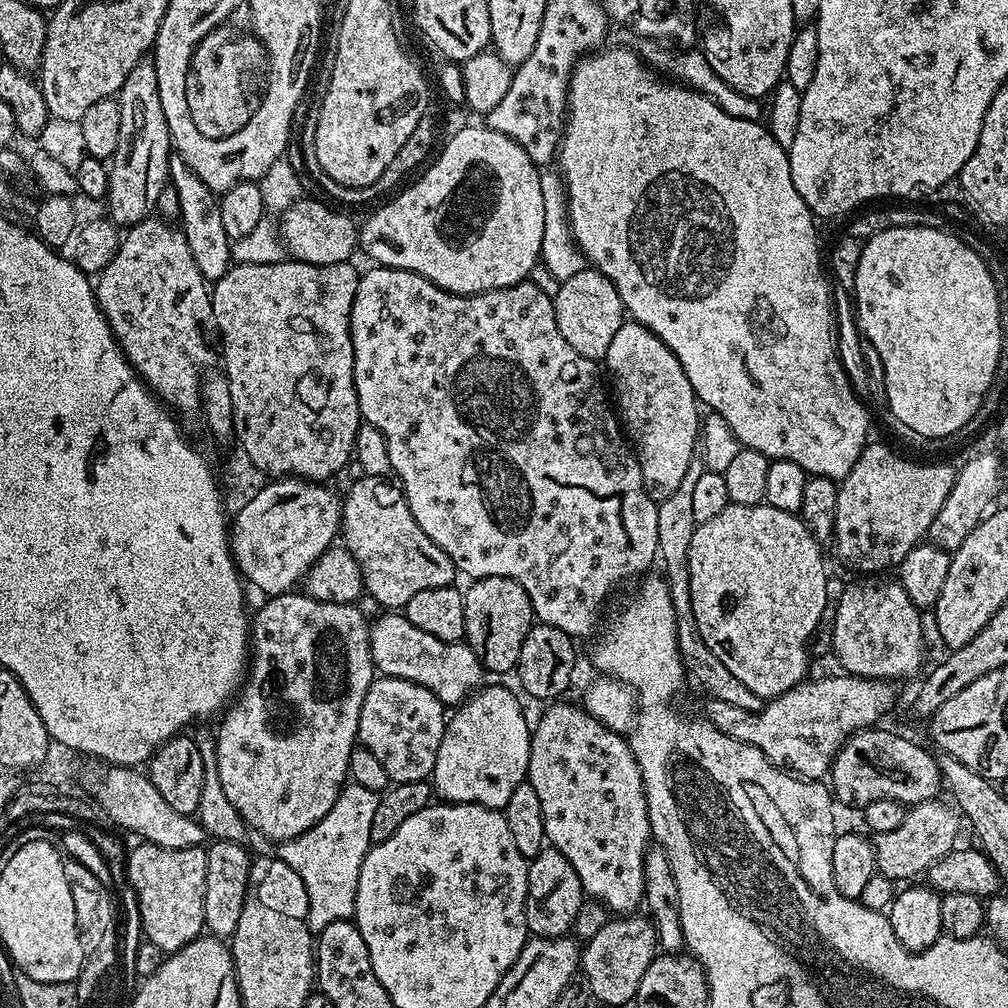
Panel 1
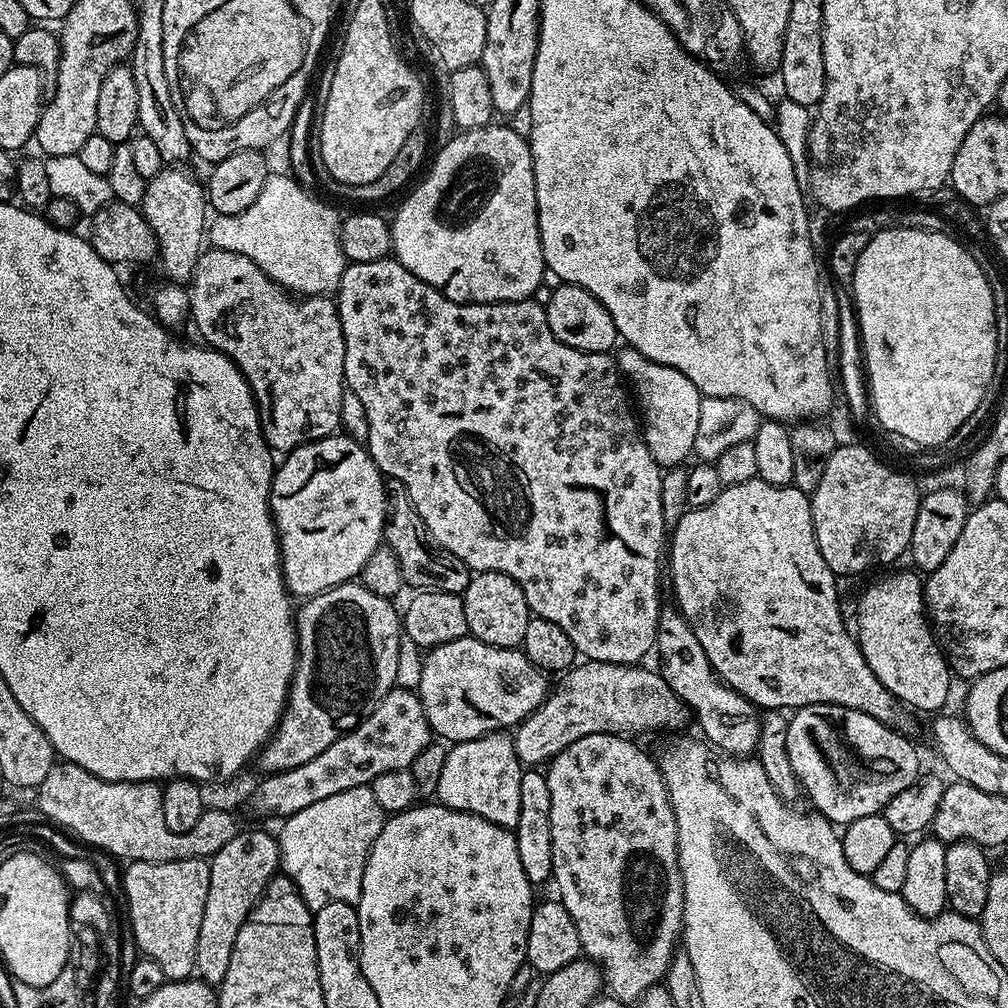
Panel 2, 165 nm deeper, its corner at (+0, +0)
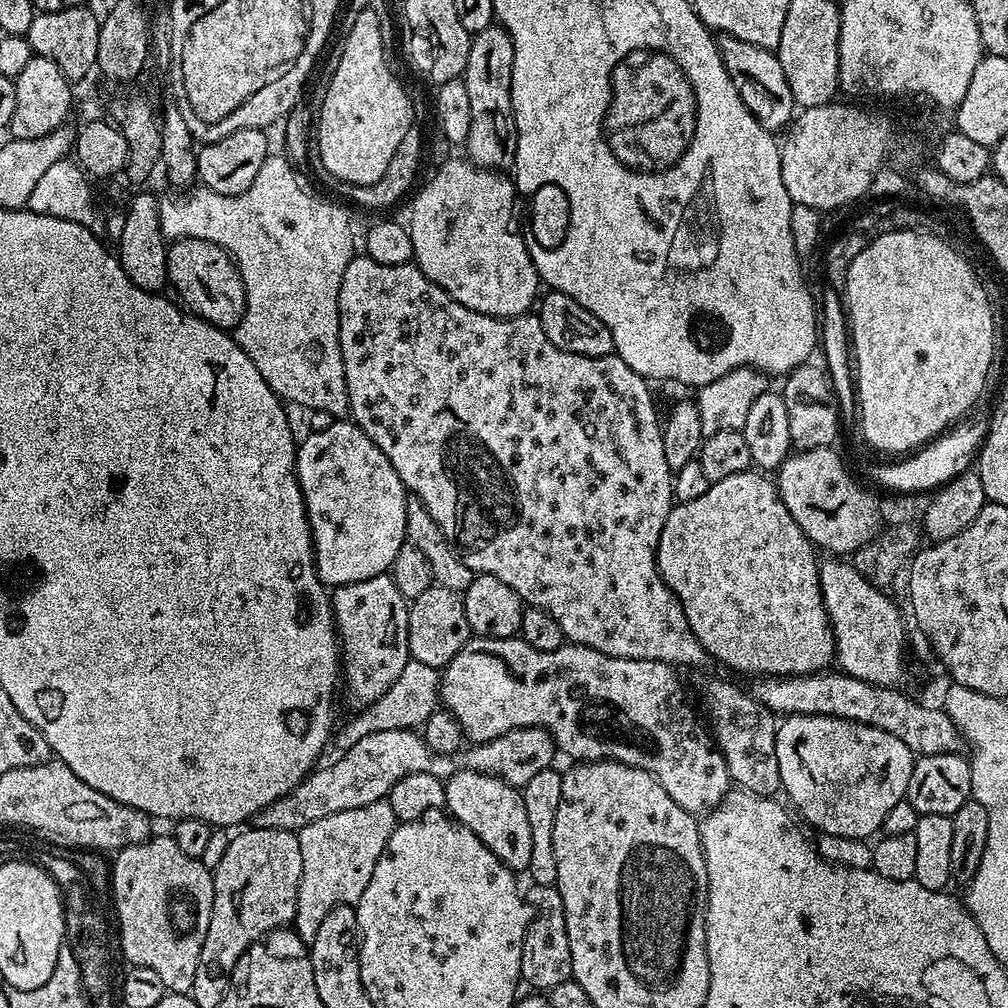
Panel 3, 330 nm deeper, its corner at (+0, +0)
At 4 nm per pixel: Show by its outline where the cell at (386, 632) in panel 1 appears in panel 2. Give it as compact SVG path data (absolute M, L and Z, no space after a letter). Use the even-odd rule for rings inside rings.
M469 634L454 642L427 649L421 662L418 695L431 731L441 741L473 740L491 732L511 729L540 707L550 691L549 677L527 660L520 648L499 648Z

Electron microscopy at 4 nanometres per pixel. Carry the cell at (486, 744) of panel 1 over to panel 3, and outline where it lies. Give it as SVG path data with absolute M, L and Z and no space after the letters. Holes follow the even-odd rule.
M459 769L444 780L444 802L451 819L468 828L507 868L520 874L530 862L530 822L526 819L524 793L497 776Z

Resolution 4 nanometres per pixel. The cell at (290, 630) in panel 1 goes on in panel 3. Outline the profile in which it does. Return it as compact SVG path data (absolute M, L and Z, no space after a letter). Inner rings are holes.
M388 574L353 584L341 584L331 593L331 597L338 643L342 649L342 680L348 683L349 698L361 710L386 694L410 659L410 604Z

